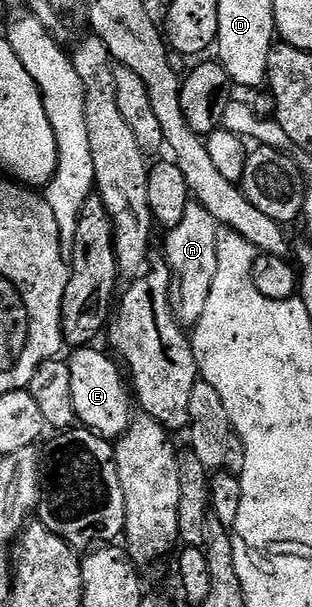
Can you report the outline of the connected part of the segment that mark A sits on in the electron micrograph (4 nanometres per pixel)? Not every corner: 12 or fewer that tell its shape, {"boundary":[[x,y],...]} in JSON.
{"boundary":[[189,201],[167,232],[170,305],[188,329],[218,273],[216,219]]}

